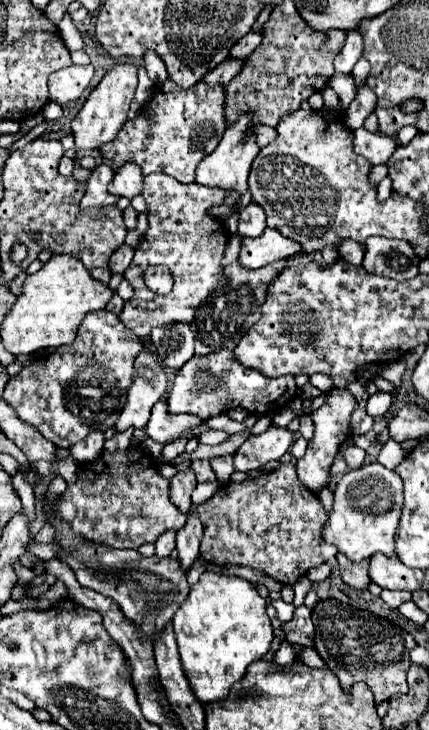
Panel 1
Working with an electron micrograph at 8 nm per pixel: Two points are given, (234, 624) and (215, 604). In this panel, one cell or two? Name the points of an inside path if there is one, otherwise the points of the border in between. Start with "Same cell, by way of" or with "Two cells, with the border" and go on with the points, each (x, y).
Same cell, by way of (224, 614)

